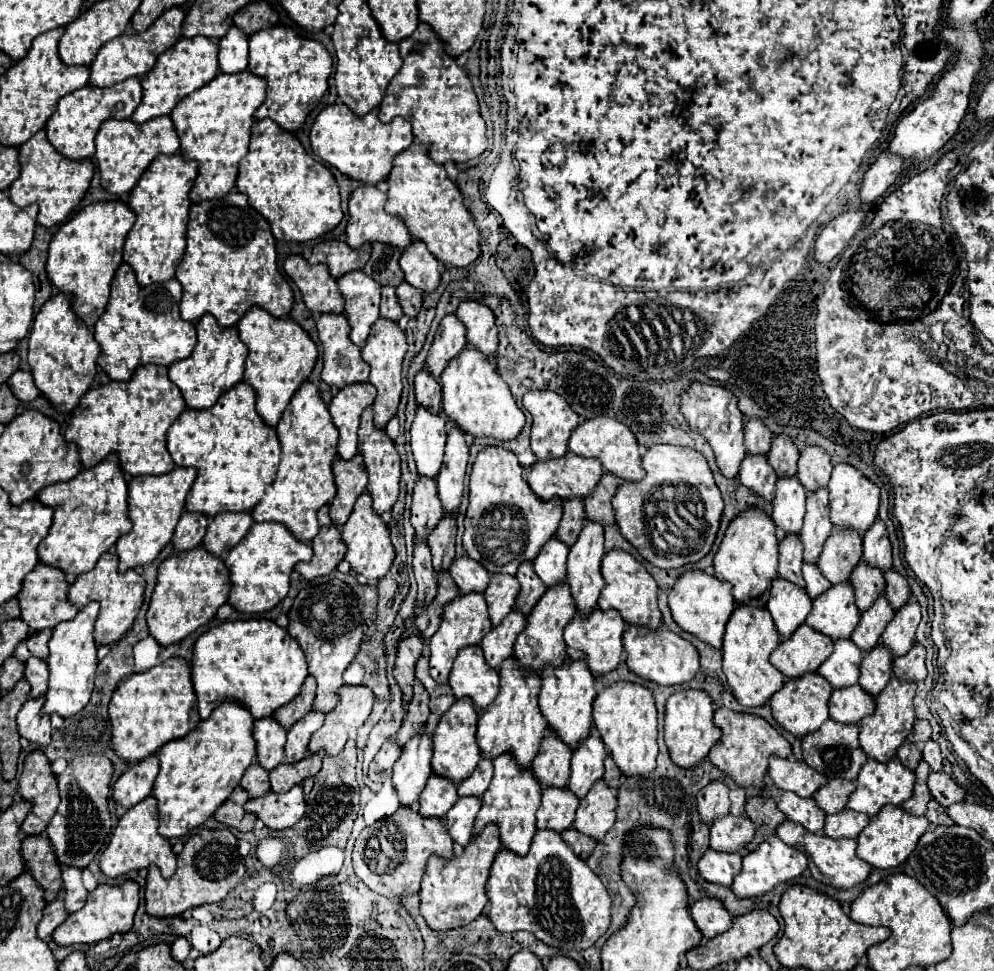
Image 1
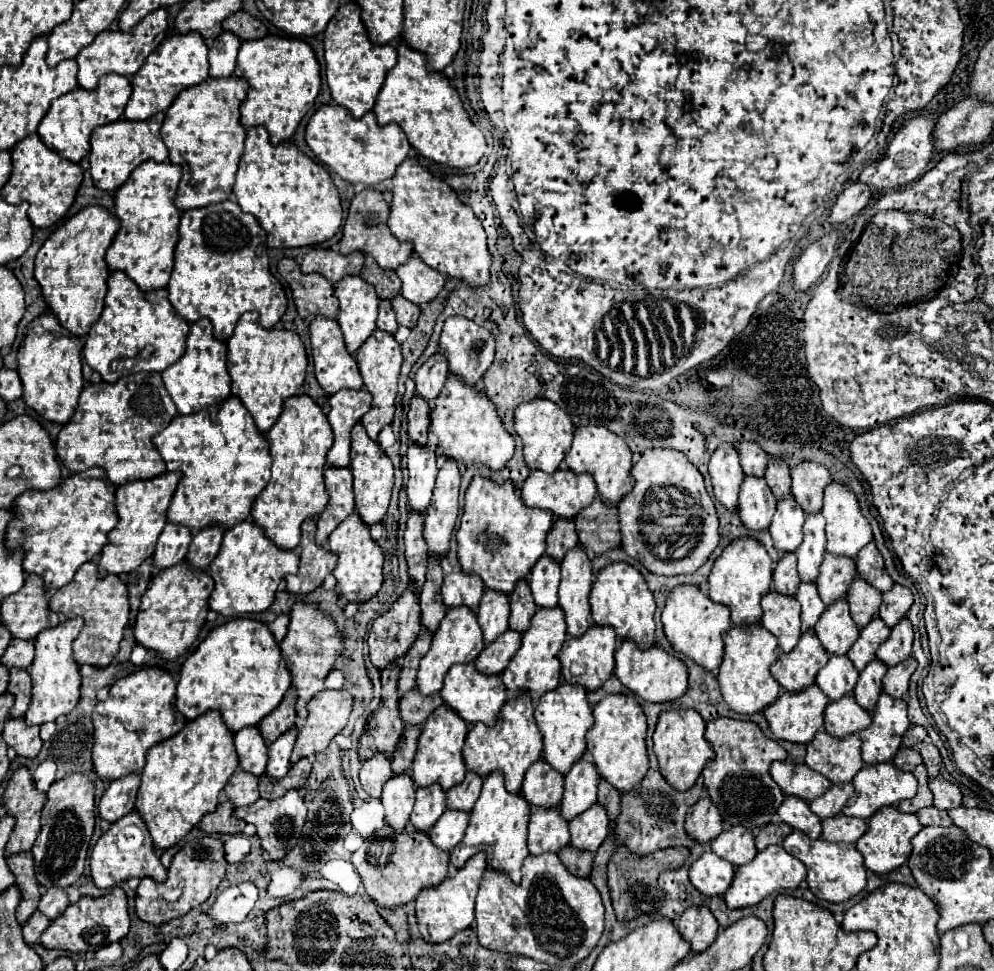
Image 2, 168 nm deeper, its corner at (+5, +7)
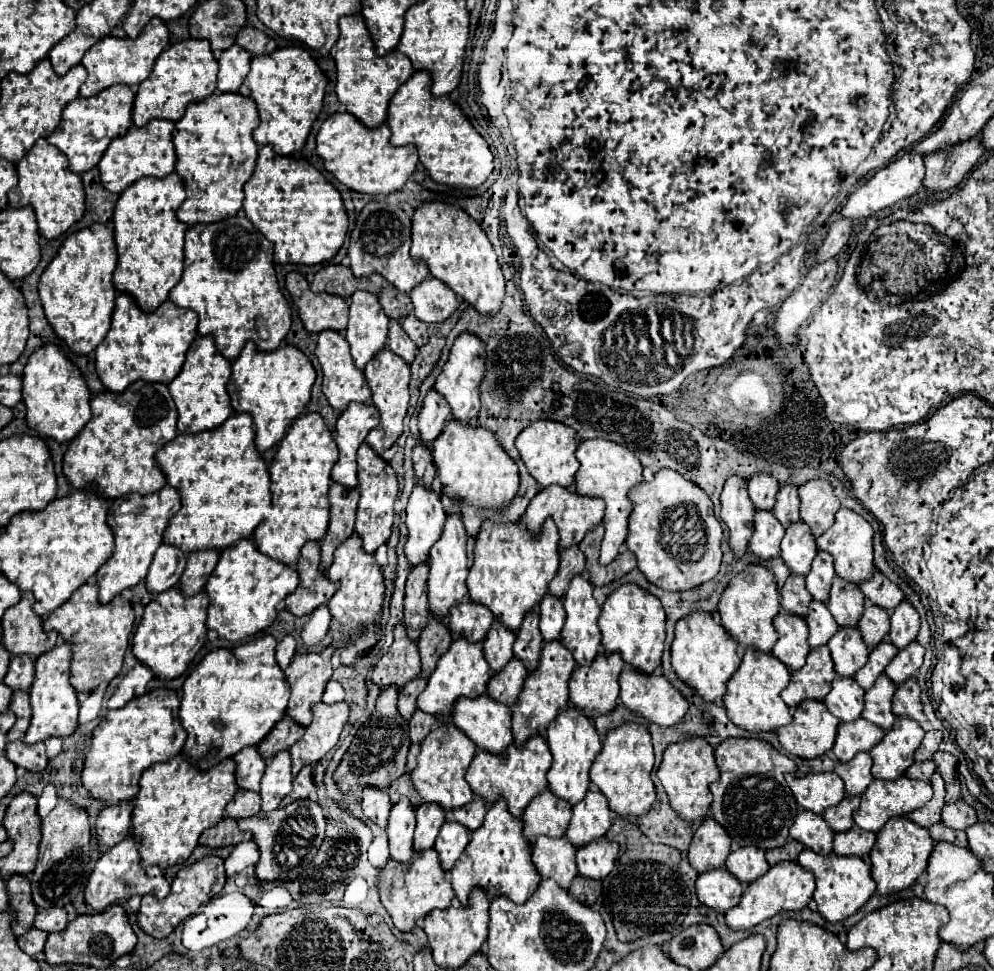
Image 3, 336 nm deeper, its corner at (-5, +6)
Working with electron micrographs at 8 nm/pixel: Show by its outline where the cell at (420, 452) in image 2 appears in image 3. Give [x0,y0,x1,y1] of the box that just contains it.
[404,486,446,568]

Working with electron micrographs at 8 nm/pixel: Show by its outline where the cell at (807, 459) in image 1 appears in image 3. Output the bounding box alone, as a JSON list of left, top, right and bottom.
[798,480,840,538]

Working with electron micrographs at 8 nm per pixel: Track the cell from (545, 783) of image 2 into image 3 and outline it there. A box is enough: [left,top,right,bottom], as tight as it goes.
[522,790,572,844]

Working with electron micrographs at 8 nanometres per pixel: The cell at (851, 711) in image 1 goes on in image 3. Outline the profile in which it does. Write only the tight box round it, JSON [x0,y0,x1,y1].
[834,718,884,762]

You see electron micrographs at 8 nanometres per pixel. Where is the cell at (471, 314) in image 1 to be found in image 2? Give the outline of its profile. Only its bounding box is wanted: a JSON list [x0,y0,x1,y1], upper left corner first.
[440,315,496,385]

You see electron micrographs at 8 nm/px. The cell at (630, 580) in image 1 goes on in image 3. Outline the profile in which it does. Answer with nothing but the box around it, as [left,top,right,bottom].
[598,584,666,674]

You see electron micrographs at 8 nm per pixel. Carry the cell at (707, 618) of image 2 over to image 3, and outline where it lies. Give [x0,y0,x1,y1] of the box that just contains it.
[670,614,740,702]

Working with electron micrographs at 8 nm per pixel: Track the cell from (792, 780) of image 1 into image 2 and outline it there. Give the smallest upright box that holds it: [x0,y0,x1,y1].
[770,761,832,801]

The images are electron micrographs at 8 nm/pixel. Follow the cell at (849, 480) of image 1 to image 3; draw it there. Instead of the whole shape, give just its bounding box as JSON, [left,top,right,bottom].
[816,508,874,584]

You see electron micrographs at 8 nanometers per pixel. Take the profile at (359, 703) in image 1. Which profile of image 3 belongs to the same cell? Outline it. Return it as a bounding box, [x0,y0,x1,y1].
[290,702,350,776]

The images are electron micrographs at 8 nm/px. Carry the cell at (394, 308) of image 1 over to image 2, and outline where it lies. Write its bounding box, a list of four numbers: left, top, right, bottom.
[376,299,398,333]

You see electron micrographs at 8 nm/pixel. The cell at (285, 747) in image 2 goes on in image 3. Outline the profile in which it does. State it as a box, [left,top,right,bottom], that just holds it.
[260,752,292,812]

